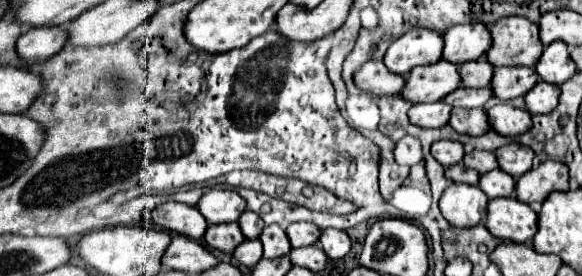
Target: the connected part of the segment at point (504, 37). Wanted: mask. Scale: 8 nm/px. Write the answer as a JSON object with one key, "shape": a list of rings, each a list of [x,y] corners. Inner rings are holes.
{"shape":[[[506,17],[492,27],[494,45],[486,53],[486,59],[494,67],[504,65],[528,65],[534,67],[544,51],[538,37],[538,25],[524,17]]]}

